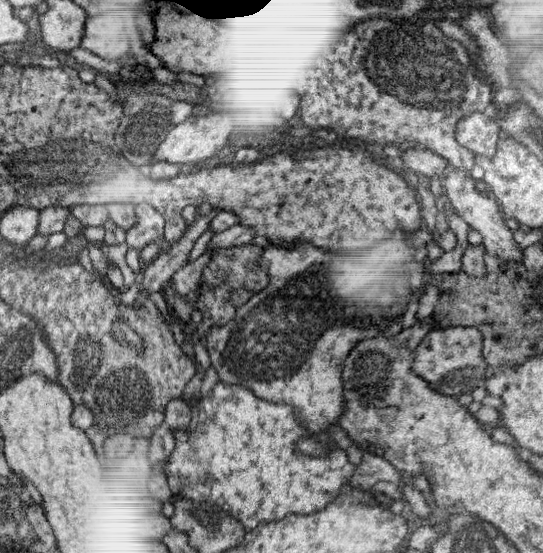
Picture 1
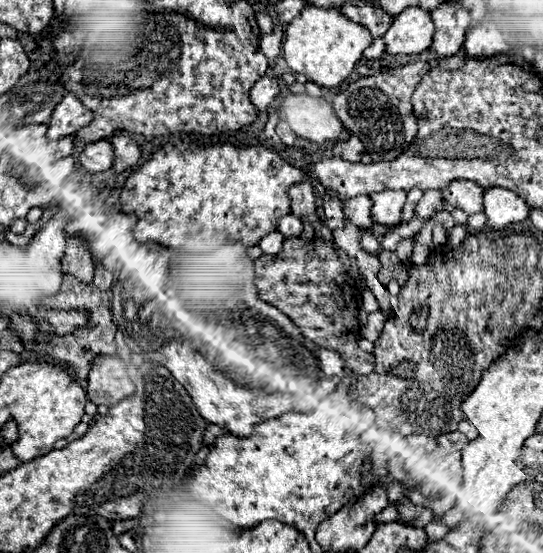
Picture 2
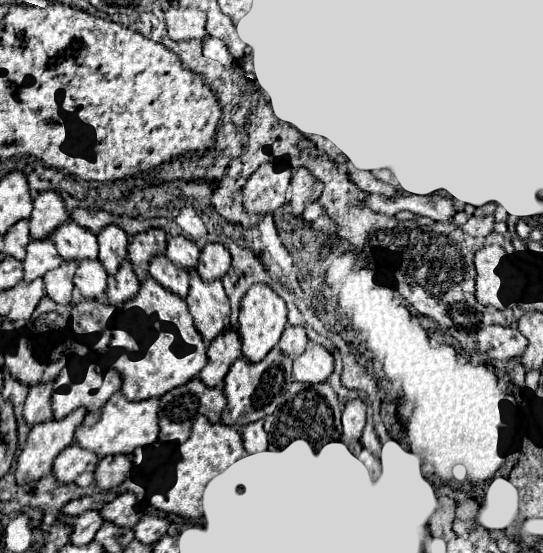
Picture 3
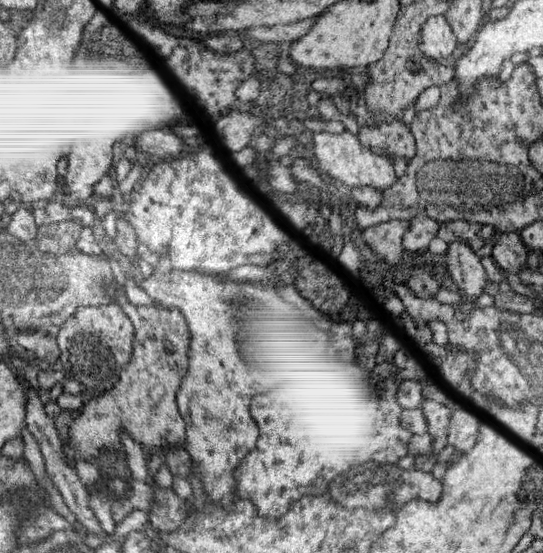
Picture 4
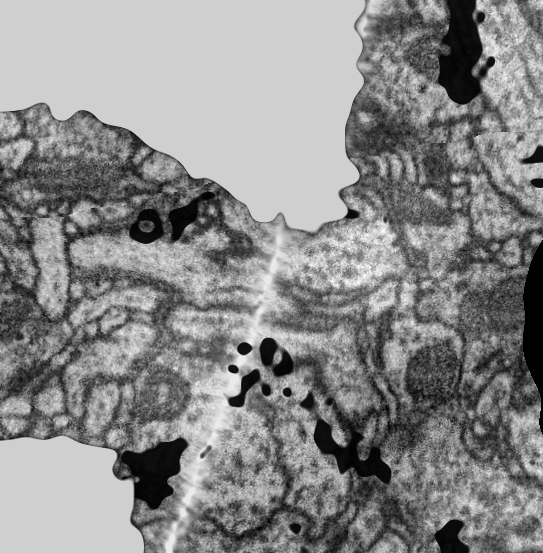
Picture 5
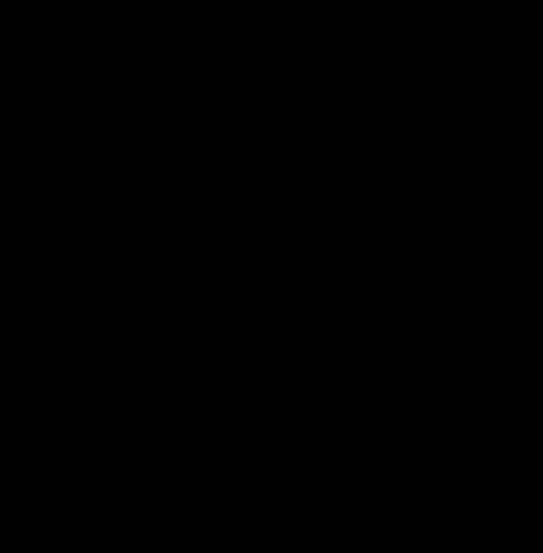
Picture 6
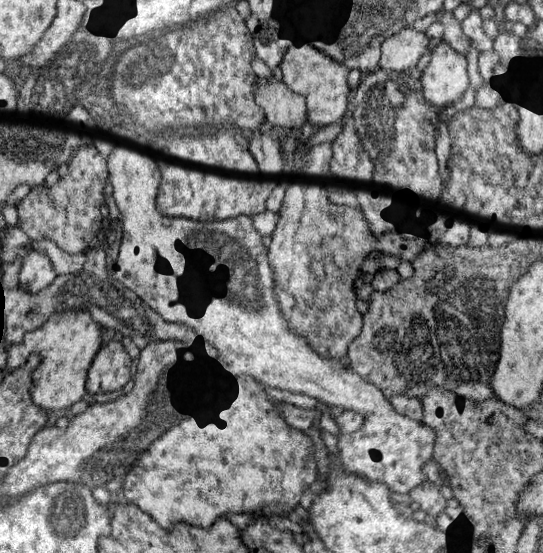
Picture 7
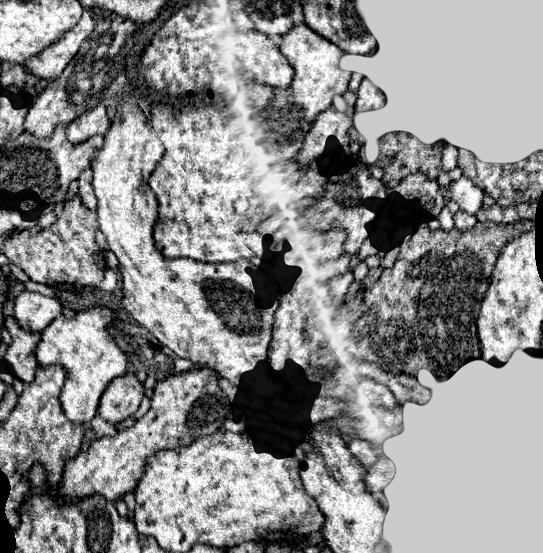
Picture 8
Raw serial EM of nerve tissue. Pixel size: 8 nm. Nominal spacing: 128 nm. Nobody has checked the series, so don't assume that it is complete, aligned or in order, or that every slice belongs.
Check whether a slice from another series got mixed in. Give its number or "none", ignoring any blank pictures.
3

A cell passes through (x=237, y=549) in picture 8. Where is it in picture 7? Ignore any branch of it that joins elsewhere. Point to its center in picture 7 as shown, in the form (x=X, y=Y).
(x=260, y=535)

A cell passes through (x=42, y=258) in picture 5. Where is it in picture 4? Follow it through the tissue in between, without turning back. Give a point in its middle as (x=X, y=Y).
(x=463, y=264)

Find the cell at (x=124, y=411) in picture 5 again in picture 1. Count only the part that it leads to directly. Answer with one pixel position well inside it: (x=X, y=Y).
(x=177, y=413)

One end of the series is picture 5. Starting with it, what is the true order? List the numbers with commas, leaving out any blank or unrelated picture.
5, 4, 1, 2, 7, 8

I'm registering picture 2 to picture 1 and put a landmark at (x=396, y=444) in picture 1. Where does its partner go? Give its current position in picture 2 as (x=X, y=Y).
(x=157, y=460)

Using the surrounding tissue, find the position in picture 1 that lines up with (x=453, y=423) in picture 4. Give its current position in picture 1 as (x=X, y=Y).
(x=115, y=447)

